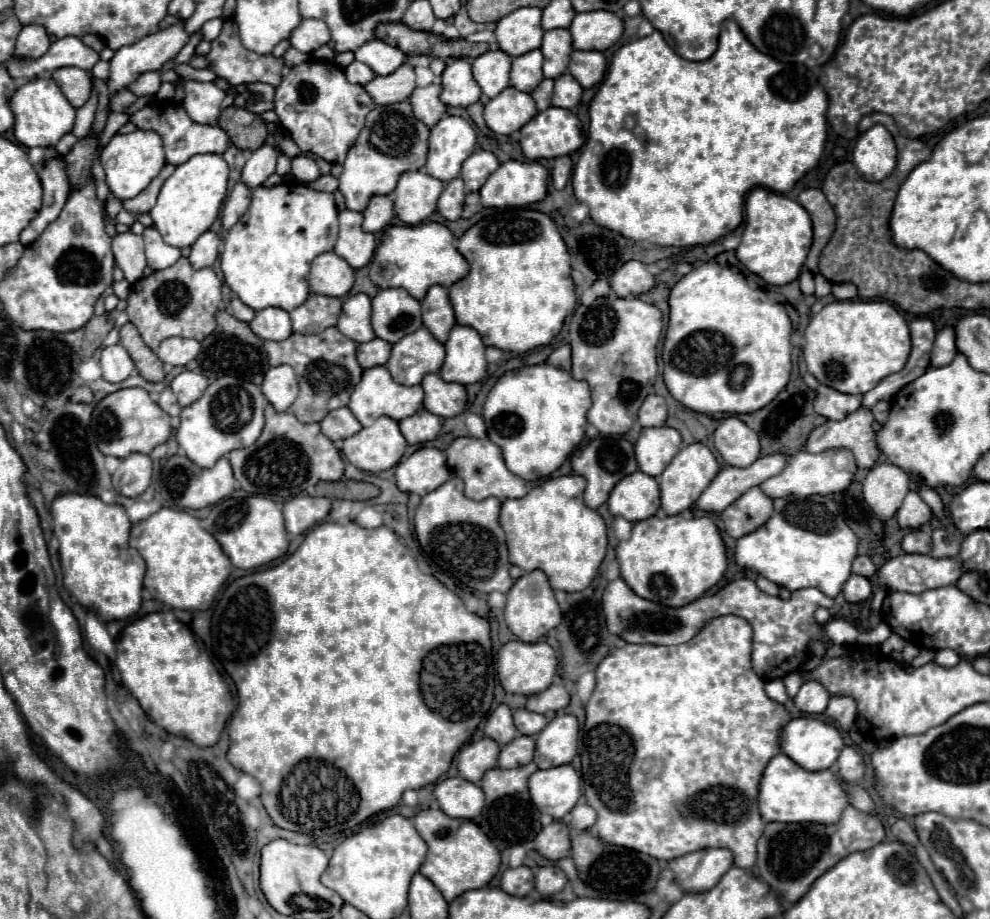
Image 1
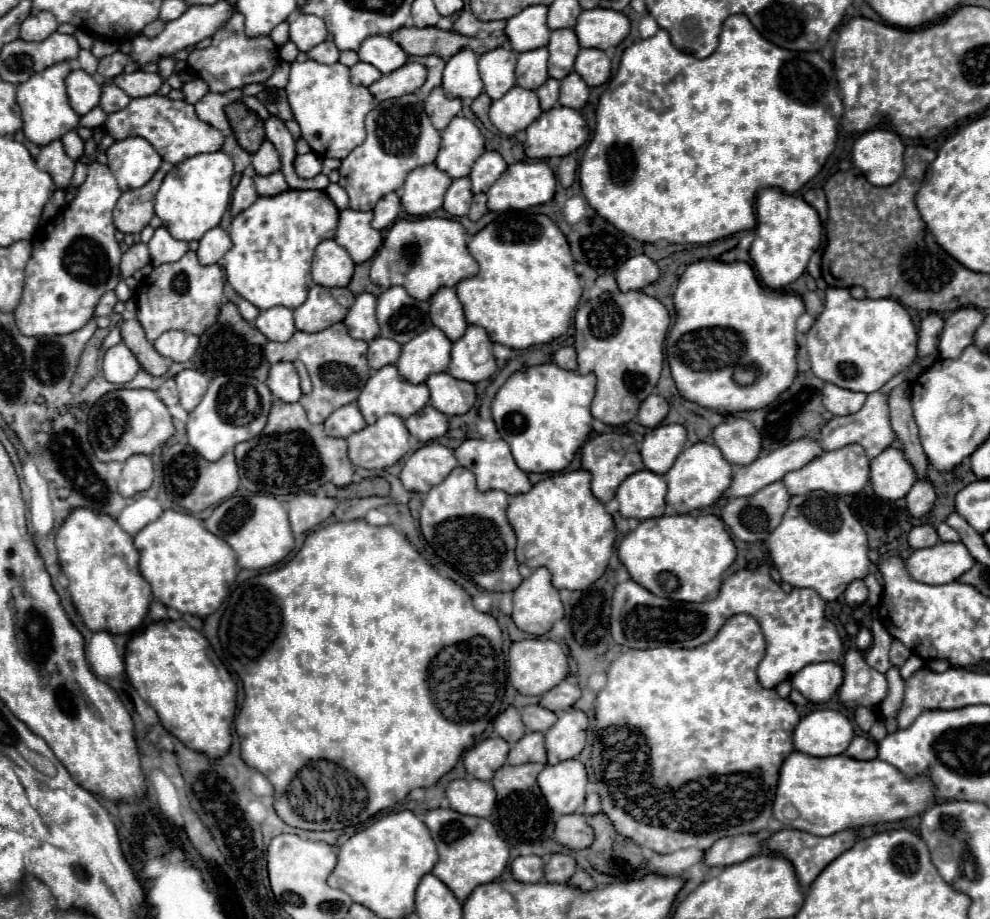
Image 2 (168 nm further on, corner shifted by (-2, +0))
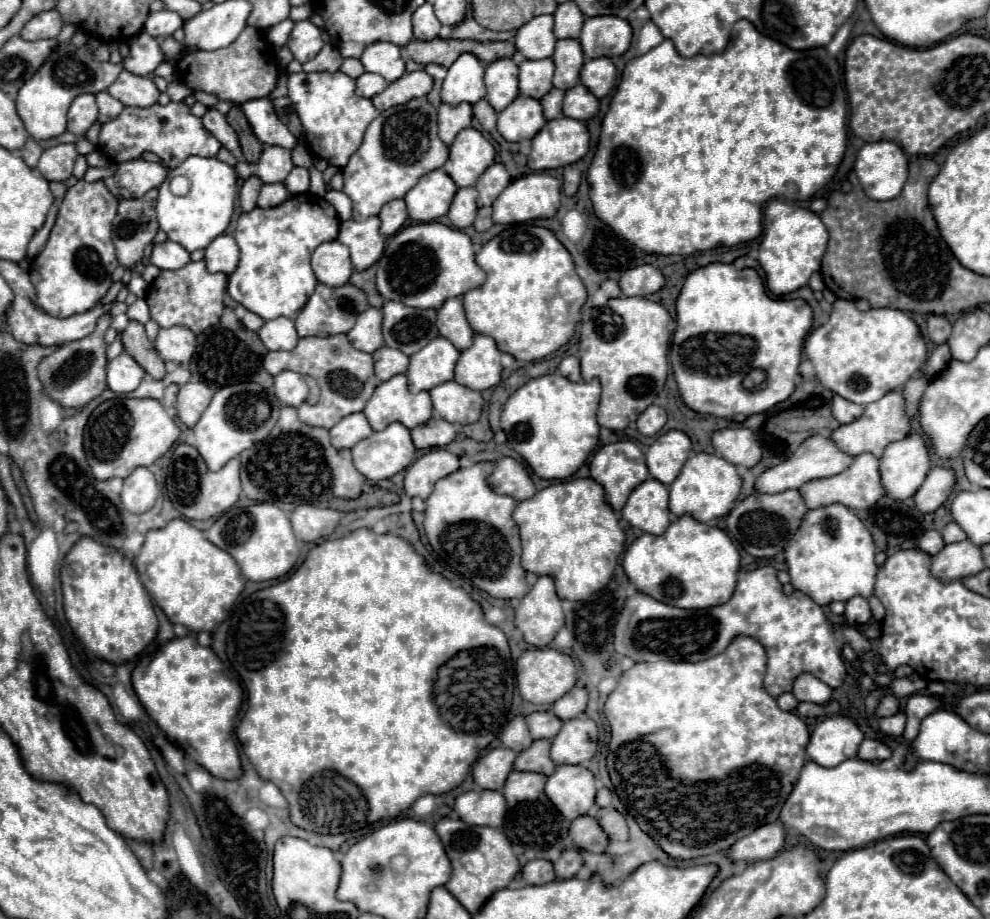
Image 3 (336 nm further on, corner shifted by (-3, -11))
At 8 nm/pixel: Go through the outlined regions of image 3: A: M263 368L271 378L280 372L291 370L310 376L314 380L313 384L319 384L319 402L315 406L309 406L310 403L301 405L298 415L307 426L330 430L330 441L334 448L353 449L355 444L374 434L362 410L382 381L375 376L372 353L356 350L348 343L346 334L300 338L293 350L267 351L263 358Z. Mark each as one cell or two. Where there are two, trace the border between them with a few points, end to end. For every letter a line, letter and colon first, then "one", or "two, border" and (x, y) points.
A: two, border (361, 412), (356, 411), (345, 415), (329, 429)

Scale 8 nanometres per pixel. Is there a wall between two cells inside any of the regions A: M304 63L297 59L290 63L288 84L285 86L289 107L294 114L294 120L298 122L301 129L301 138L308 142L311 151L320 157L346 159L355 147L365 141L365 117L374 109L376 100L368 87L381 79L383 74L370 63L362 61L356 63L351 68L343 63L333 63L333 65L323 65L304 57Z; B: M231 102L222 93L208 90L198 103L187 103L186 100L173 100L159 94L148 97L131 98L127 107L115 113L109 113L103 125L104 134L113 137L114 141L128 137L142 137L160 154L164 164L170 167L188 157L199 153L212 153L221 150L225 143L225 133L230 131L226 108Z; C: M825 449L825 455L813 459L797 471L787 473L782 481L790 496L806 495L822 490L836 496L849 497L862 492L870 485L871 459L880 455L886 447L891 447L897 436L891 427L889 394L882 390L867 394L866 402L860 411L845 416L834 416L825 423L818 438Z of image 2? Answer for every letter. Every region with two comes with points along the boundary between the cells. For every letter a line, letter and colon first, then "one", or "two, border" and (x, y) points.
A: two, border (350, 68), (350, 79), (355, 84), (362, 84), (366, 88)
B: two, border (195, 104), (195, 114), (201, 120), (224, 133)
C: two, border (826, 452), (846, 444), (858, 443), (870, 459)

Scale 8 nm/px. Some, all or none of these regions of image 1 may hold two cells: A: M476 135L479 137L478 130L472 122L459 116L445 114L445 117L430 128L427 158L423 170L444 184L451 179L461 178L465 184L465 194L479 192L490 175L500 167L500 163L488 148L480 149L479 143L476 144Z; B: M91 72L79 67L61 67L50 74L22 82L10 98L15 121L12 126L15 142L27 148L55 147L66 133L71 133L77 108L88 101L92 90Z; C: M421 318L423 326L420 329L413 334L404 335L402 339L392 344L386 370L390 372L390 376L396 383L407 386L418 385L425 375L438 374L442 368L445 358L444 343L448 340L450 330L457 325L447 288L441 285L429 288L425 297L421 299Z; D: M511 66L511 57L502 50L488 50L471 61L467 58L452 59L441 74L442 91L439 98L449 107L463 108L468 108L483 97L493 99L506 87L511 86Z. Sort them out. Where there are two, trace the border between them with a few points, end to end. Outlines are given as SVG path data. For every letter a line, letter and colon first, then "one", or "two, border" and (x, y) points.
A: two, border (478, 146), (461, 163), (459, 177)
B: two, border (49, 74), (61, 93), (76, 108)
C: two, border (422, 326), (433, 336), (443, 344)
D: two, border (470, 61), (471, 74), (483, 96)

